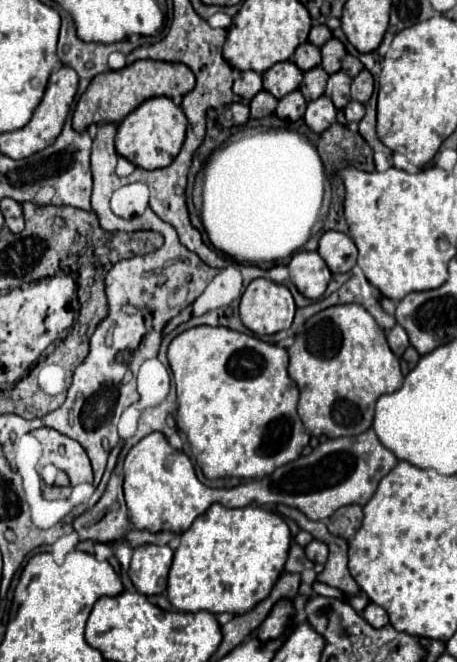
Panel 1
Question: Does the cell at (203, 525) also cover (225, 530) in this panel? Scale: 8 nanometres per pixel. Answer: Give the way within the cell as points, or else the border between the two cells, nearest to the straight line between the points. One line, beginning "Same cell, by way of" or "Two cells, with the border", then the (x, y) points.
Same cell, by way of (214, 530)

